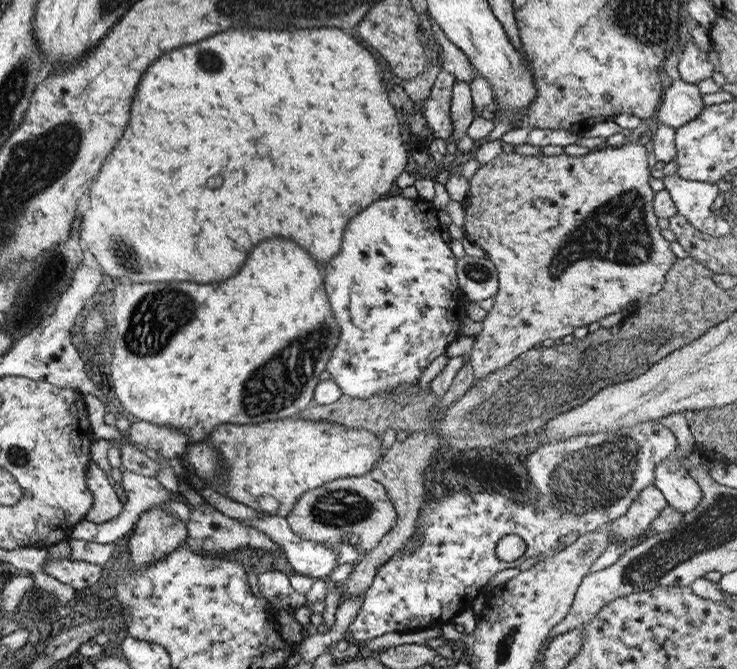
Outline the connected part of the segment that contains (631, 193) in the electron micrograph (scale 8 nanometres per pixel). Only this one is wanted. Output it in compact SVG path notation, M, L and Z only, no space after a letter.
M638 132L628 144L620 147L605 146L598 151L590 152L584 156L570 156L566 153L560 155L524 156L511 151L496 156L485 166L481 166L470 180L469 197L462 203L465 209L466 221L463 222L465 238L480 247L486 257L495 264L499 278L499 291L494 297L494 307L488 312L486 320L482 322L483 328L475 337L475 343L470 353L472 368L474 368L475 382L478 378L486 378L492 372L504 368L512 360L536 346L536 344L550 344L556 338L563 338L572 334L575 328L588 326L592 322L620 313L623 309L635 302L641 302L659 293L664 287L666 275L677 259L671 250L671 243L662 237L658 226L658 217L653 212L655 193L649 186L651 169L647 166L647 151L640 142Z

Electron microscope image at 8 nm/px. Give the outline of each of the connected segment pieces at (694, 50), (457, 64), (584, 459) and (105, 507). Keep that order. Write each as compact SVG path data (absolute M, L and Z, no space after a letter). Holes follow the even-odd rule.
M688 42L683 48L678 64L680 78L695 85L702 79L710 78L714 69L708 61L707 53L702 52L694 42Z
M431 21L432 35L435 40L442 46L444 50L444 63L442 67L446 73L454 76L455 82L472 82L476 78L477 73L471 68L468 57L456 44L450 42L445 35L445 32Z
M660 420L640 422L632 427L622 427L622 429L618 428L614 429L614 431L602 431L594 434L572 436L570 438L552 441L546 445L542 445L537 452L530 454L530 458L528 458L528 462L526 462L526 471L528 471L530 481L534 482L536 488L538 488L538 498L540 498L540 500L536 500L536 504L528 503L521 506L518 502L508 502L506 496L502 496L502 494L492 494L492 496L490 496L490 494L472 494L472 496L470 496L463 492L454 492L452 495L444 498L434 498L430 501L426 501L420 508L420 514L418 514L414 532L414 535L422 535L422 544L420 544L412 554L408 554L404 548L399 549L388 562L384 562L384 564L378 568L378 572L376 572L372 584L364 593L362 607L360 607L354 622L352 622L348 630L351 642L360 643L370 641L371 639L379 638L383 634L391 632L410 633L421 629L432 629L434 627L441 627L448 622L453 622L455 615L459 612L471 609L472 601L477 597L478 593L484 591L488 581L491 580L497 572L506 570L506 568L519 567L522 562L528 560L528 558L533 555L542 556L551 554L556 550L559 539L562 538L562 536L566 536L568 532L576 531L580 536L580 534L583 535L584 533L596 531L597 529L602 528L602 526L611 523L614 519L626 514L630 505L636 500L636 497L638 497L639 492L646 488L646 486L653 484L655 478L654 468L656 468L660 462L666 461L670 456L674 456L677 450L676 446L678 446L676 436L670 429L662 425ZM506 535L519 536L524 540L527 548L526 552L522 554L519 559L512 562L502 561L498 558L498 555L496 555L498 541Z
M93 460L87 466L86 478L87 486L93 494L94 506L85 520L100 524L116 518L124 509L124 503L116 495L112 479L108 479L108 474Z

